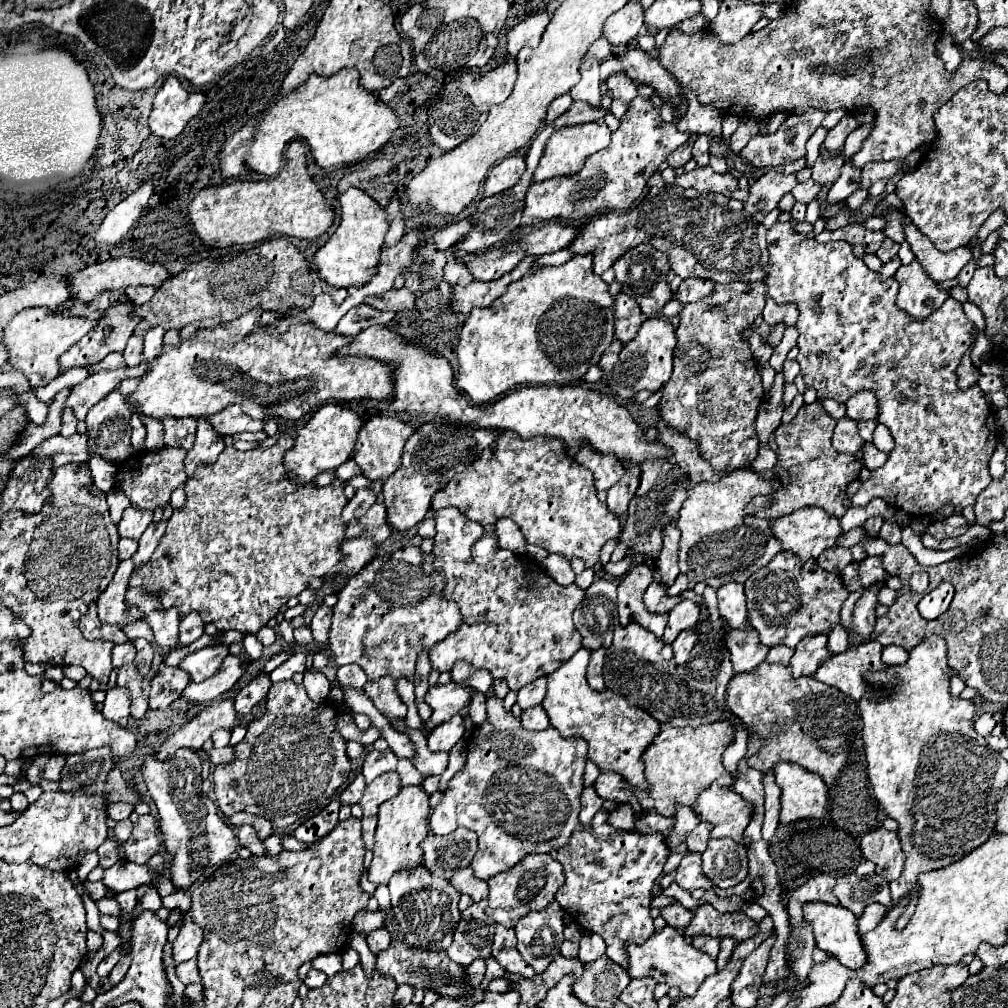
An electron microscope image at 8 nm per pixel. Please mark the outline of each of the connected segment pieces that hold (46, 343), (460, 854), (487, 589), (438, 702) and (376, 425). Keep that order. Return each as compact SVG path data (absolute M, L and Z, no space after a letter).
M28 308L16 314L10 320L10 324L4 328L2 344L8 350L8 362L16 370L22 370L22 374L36 388L36 386L46 386L56 378L60 370L58 356L64 354L72 344L76 344L94 326L96 326L96 320L72 318L68 314L54 316L54 314L48 314L48 308Z
M458 828L448 836L428 834L420 844L424 866L438 878L452 878L454 870L468 868L476 854L476 834L468 828Z
M454 506L436 510L434 518L436 518L436 536L434 536L432 552L438 558L436 568L444 574L444 582L446 582L444 596L448 600L454 600L460 606L460 612L464 616L464 622L458 628L458 632L450 634L430 650L428 656L434 670L450 672L458 660L464 660L478 670L488 670L494 678L506 680L510 690L516 692L524 684L544 674L550 674L582 648L582 638L572 622L572 612L576 610L576 606L580 606L586 594L580 586L556 584L550 576L546 576L546 572L534 560L530 558L524 560L522 556L510 550L498 550L492 562L478 566L472 562L470 548L484 534L482 524L464 518L464 514L460 514L460 510L456 510Z
M448 682L444 686L436 684L426 694L426 704L432 708L432 718L428 720L428 728L438 726L440 722L450 720L454 714L458 714L472 698L470 686L460 686L456 682Z
M374 416L362 426L358 440L356 440L358 450L354 450L352 458L360 466L360 470L366 478L384 482L388 476L392 476L398 470L402 448L404 448L410 434L412 434L410 424L404 424L404 422L400 422L396 418L388 418L388 416Z

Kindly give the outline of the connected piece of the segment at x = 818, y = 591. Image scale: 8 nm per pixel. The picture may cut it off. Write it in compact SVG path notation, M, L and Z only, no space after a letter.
M776 554L764 568L754 572L746 582L746 600L748 600L748 620L758 630L760 640L766 646L788 646L796 648L796 644L808 634L830 634L830 630L840 622L840 608L842 602L848 598L848 590L842 584L840 574L824 570L816 560L792 564L792 568L780 568L780 554Z

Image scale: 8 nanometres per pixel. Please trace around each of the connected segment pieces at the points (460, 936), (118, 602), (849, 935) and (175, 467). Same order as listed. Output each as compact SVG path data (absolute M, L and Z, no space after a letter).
M480 900L462 912L458 928L454 932L454 942L450 948L446 948L446 954L452 958L452 962L468 966L476 958L490 956L494 922L490 918L486 920L484 908L486 900Z
M131 558L120 562L112 582L108 584L108 588L102 592L102 596L98 600L100 622L126 626L140 618L140 612L136 608L128 608L124 604L124 592L128 588L128 578L130 578L132 570L134 570L134 566L132 566Z
M806 902L804 920L814 928L818 948L838 958L848 968L860 968L864 964L864 950L856 930L856 916L834 904Z
M164 446L160 452L140 452L132 456L128 462L122 462L116 474L118 486L122 486L124 494L130 498L132 506L138 510L156 510L156 508L166 508L172 490L182 486L188 476L184 472L184 448L174 448L174 446Z

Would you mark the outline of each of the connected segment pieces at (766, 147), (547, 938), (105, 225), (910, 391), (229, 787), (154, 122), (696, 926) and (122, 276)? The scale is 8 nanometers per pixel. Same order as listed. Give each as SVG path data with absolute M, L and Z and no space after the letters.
M808 110L804 114L790 114L782 126L770 136L754 136L744 150L742 158L754 166L784 166L806 156L804 144L824 120L826 110Z
M552 902L548 910L526 914L514 926L518 952L522 954L524 962L530 964L536 972L542 972L548 962L552 962L556 952L560 952L560 944L564 940L562 914L564 910L560 904Z
M144 184L134 194L130 194L126 200L122 200L112 212L108 212L108 216L102 220L100 228L96 230L96 236L94 236L96 246L104 242L106 244L120 242L126 236L126 232L134 226L134 222L140 218L152 194L154 194L154 186Z
M774 222L768 230L768 252L770 252L770 262L768 266L764 268L766 274L768 274L768 290L766 294L770 298L774 298L778 304L784 304L784 302L792 302L798 306L800 310L800 316L798 316L798 322L796 322L796 328L800 332L798 336L798 364L800 364L800 372L804 376L804 384L806 386L812 386L816 388L818 392L818 398L834 398L838 402L844 402L844 392L860 392L860 390L876 390L876 396L878 396L878 420L882 424L886 424L892 432L892 438L894 438L894 448L892 452L888 454L888 460L886 464L880 468L880 470L872 470L870 472L870 478L864 480L858 488L858 492L852 496L852 504L856 506L866 506L872 498L880 496L882 500L886 500L890 506L918 518L918 516L932 516L936 514L938 510L946 508L946 506L952 506L952 508L966 508L966 506L972 506L976 502L976 496L992 482L992 476L988 472L988 462L990 462L990 456L994 452L994 446L996 442L1000 440L1000 430L996 426L996 414L994 410L990 410L988 406L988 400L984 398L984 394L980 392L980 386L972 386L970 390L962 392L956 388L956 368L960 366L962 362L962 356L968 352L968 348L972 346L974 342L974 324L964 316L962 312L962 306L960 302L956 302L954 298L948 298L944 302L944 306L940 310L936 310L930 318L926 318L924 322L918 322L914 318L910 318L908 314L904 314L904 310L900 310L896 306L896 294L898 294L898 282L894 278L888 278L888 280L880 280L878 272L872 272L862 258L856 258L854 252L852 252L852 246L844 240L838 240L838 242L826 242L826 244L820 244L804 234L796 234L792 230L792 224L790 222Z
M292 680L276 682L268 690L268 710L262 718L248 726L248 732L240 744L234 746L236 758L228 766L216 766L214 770L214 794L218 808L230 818L236 812L250 812L262 818L268 818L276 828L286 828L294 822L304 822L318 814L336 790L346 782L348 772L352 770L350 760L346 756L344 738L334 730L334 714L336 706L322 706L318 714L312 712L314 702L306 696L302 684L294 684Z
M168 76L158 90L148 118L150 130L160 138L176 138L184 126L202 110L204 96L190 94L174 76Z
M702 904L694 912L694 918L692 918L688 930L684 930L682 934L690 936L690 938L694 938L698 934L706 934L706 936L714 936L714 938L730 936L730 938L741 942L742 940L747 940L746 936L750 936L750 934L754 936L758 932L758 924L756 922L752 922L754 928L752 928L752 932L748 932L744 920L746 920L744 914L742 916L740 914L730 914L730 912L722 914L722 912L716 912L712 908L712 904Z
M114 258L114 260L106 260L106 262L98 262L92 266L86 266L84 270L78 270L72 276L72 282L68 282L68 286L72 286L72 300L74 302L88 302L94 300L98 294L108 292L108 290L122 290L126 286L154 286L158 288L164 280L168 278L168 272L164 270L164 266L160 264L148 264L136 258Z

